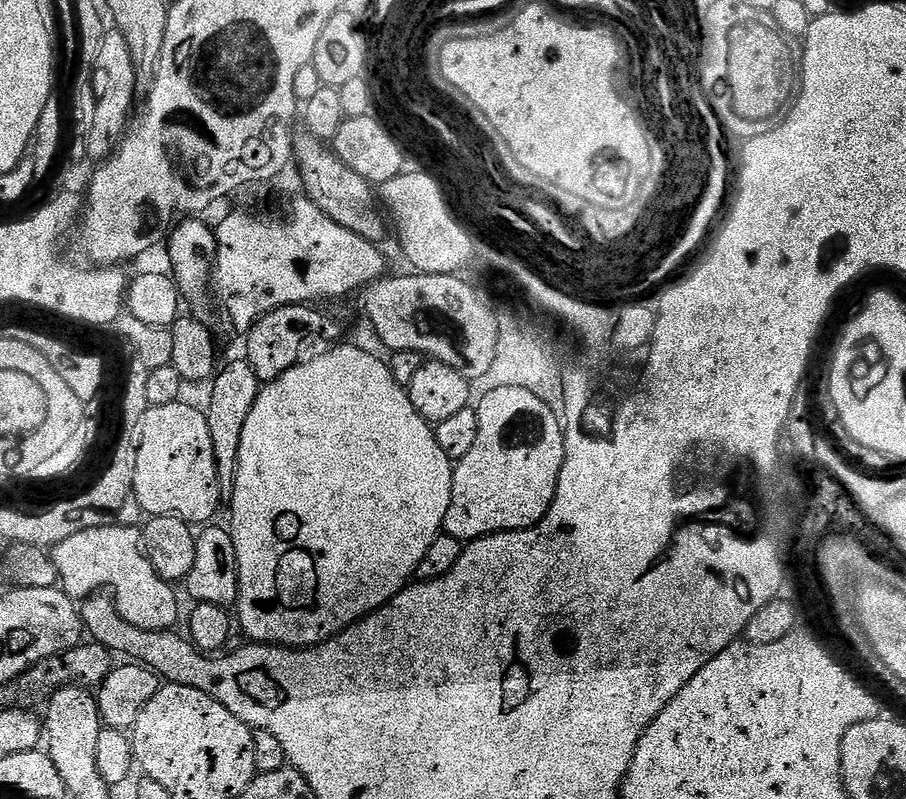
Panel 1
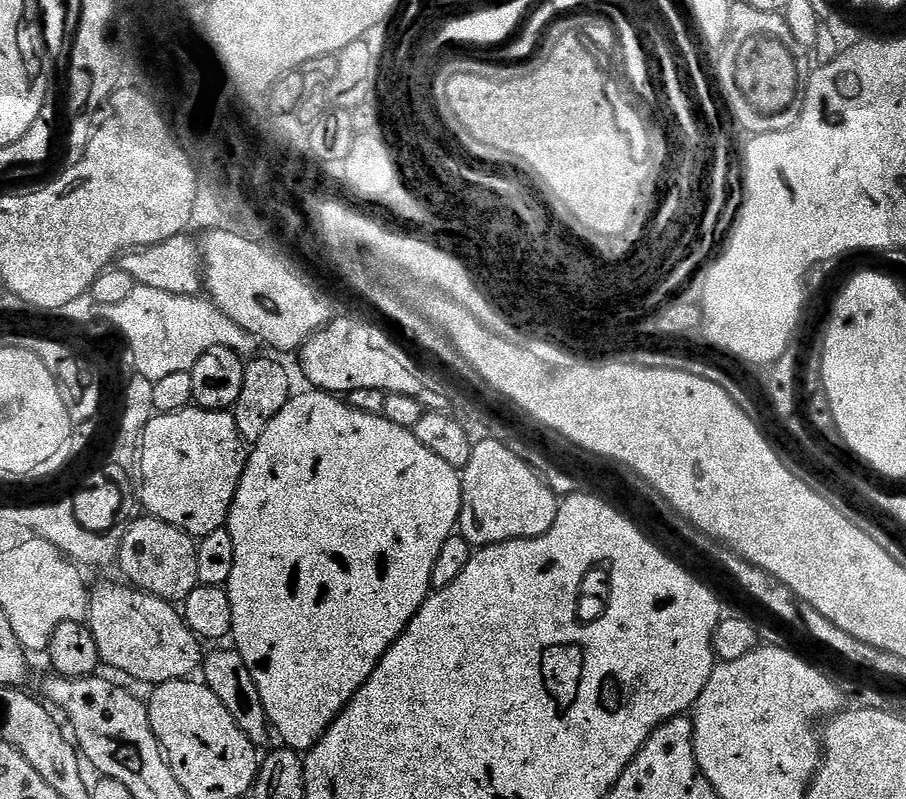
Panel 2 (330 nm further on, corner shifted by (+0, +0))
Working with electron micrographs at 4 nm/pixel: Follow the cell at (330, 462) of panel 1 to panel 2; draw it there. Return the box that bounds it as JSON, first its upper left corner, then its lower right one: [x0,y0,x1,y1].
[226,391,462,754]

